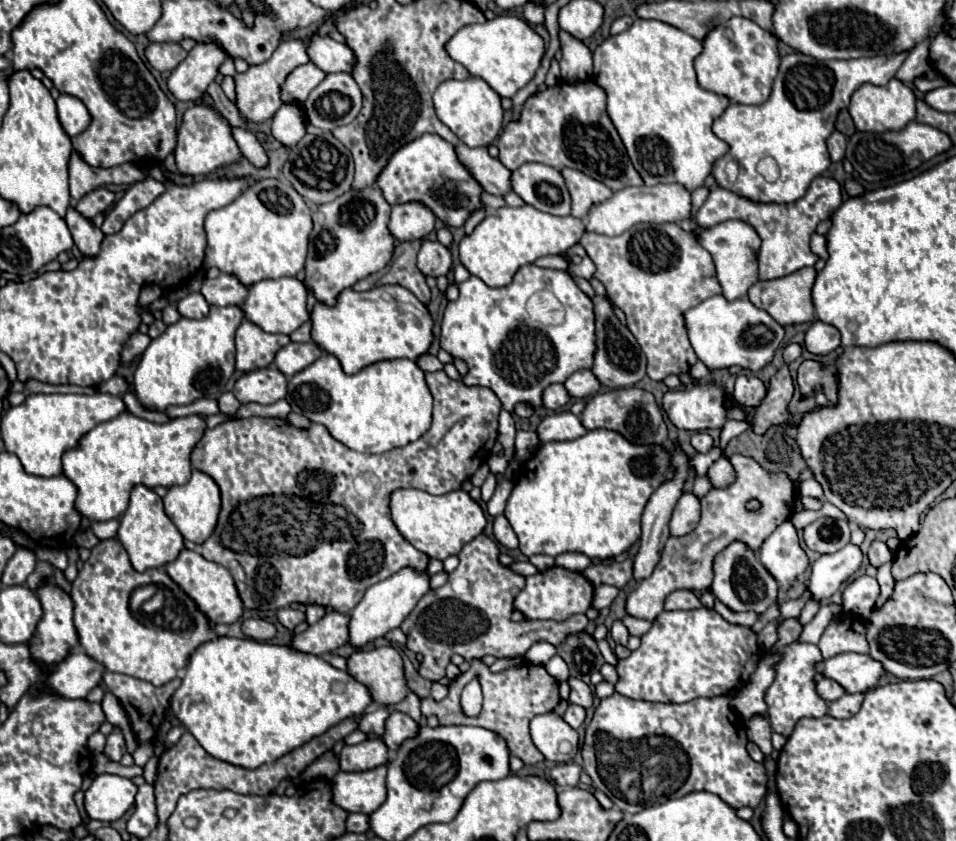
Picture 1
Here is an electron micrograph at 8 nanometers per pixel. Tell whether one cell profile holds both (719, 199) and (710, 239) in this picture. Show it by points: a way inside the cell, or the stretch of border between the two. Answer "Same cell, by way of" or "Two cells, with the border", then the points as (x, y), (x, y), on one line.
Two cells, with the border (695, 221), (704, 230), (716, 227), (718, 224), (723, 224), (728, 220), (741, 220), (752, 226), (761, 240), (760, 249), (757, 253), (759, 281)

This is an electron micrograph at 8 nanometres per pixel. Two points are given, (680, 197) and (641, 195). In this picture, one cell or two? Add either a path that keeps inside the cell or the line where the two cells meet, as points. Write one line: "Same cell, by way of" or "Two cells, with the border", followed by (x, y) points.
Same cell, by way of (644, 190)

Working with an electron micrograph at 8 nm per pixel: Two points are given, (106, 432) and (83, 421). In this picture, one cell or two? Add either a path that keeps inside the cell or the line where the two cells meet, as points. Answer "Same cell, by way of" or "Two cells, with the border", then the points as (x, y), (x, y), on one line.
Two cells, with the border (62, 474), (62, 456), (66, 450), (75, 448), (78, 445), (78, 440), (92, 430), (94, 426), (108, 420), (113, 420), (126, 411)

